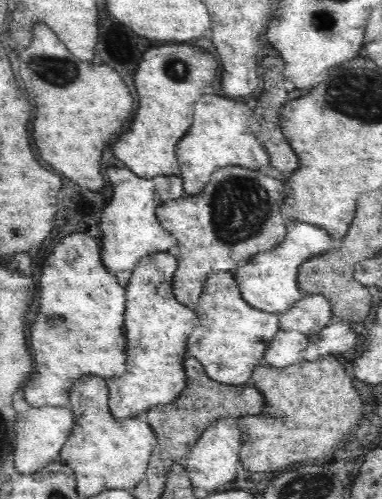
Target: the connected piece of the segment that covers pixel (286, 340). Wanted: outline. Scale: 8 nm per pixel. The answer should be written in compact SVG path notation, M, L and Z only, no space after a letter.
M279 330L264 354L267 367L285 368L304 358L302 352L307 348L310 337L298 330Z

